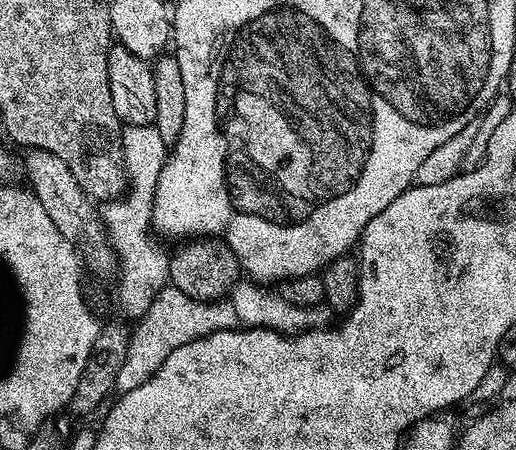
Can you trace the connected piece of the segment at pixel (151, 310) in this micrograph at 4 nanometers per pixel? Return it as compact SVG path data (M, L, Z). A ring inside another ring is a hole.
M169 287L156 296L154 303L150 303L146 315L139 317L135 325L128 338L126 363L122 363L122 371L118 371L116 376L115 392L117 394L129 393L134 391L134 387L142 387L144 378L151 377L159 367L162 349L164 353L178 351L178 347L186 343L194 343L194 339L202 339L206 335L223 329L235 329L238 322L231 300L199 301L190 299L190 295ZM160 333L168 340L161 349Z

